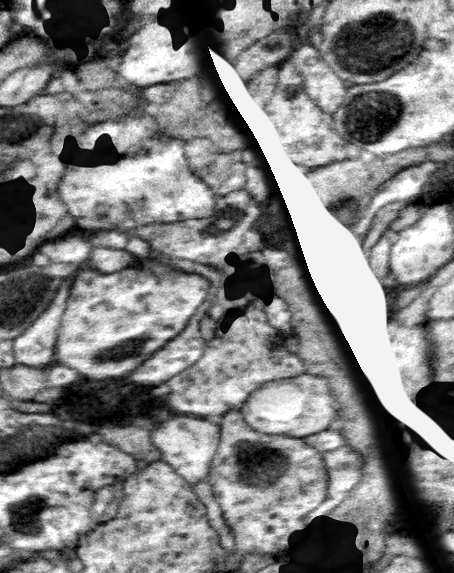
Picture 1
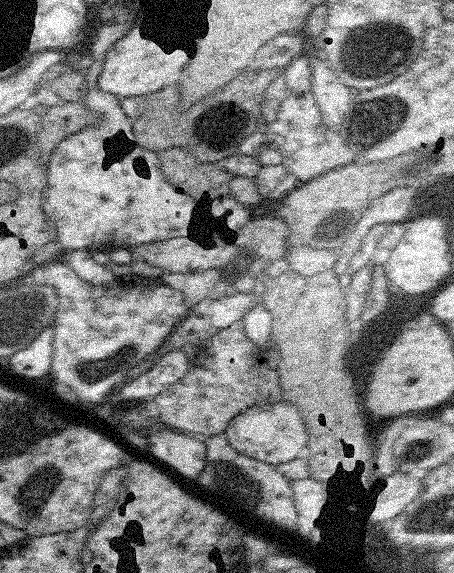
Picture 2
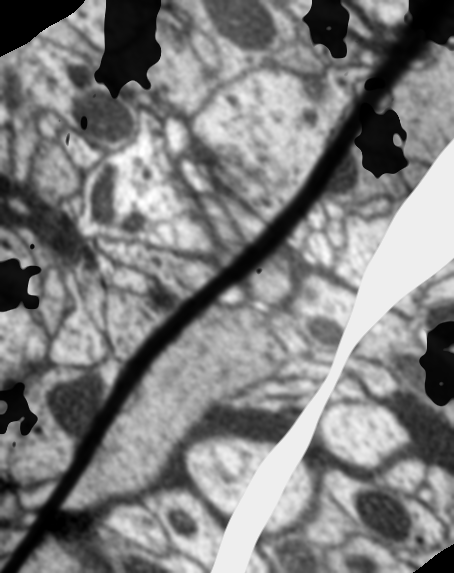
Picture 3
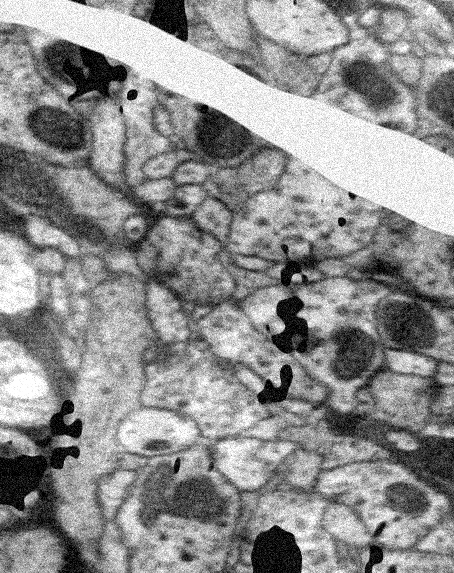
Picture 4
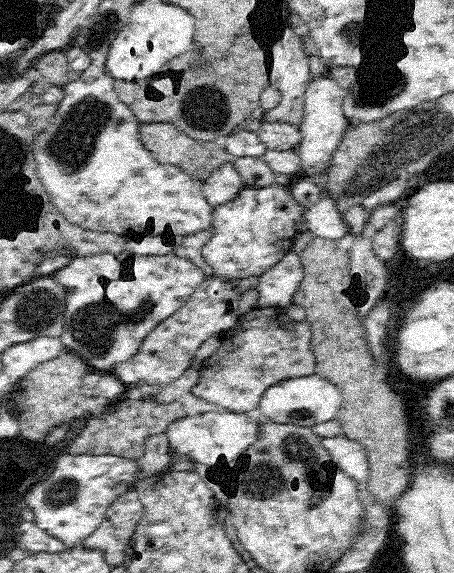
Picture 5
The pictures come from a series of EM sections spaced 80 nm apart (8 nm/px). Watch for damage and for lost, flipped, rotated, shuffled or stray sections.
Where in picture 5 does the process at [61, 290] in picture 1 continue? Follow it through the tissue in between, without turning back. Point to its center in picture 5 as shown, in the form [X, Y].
[17, 361]

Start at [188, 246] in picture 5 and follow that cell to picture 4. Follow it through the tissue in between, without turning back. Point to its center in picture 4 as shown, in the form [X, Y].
[246, 283]

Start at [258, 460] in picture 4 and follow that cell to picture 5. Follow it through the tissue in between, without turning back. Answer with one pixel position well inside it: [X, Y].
[214, 439]

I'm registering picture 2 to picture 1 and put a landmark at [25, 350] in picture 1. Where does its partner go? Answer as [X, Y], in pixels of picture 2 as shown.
[25, 365]

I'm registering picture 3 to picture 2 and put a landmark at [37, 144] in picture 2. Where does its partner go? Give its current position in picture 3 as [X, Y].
[268, 53]

